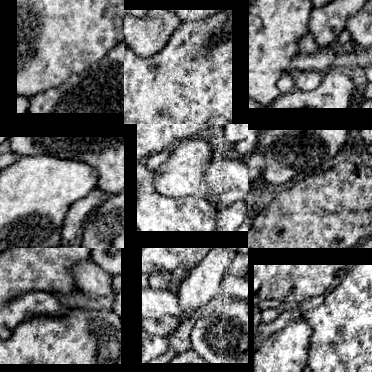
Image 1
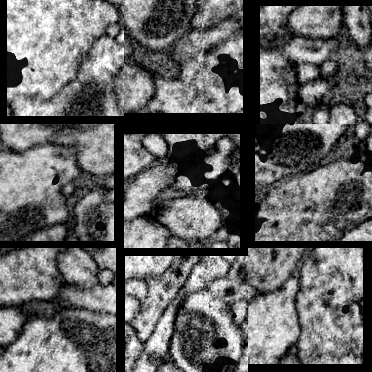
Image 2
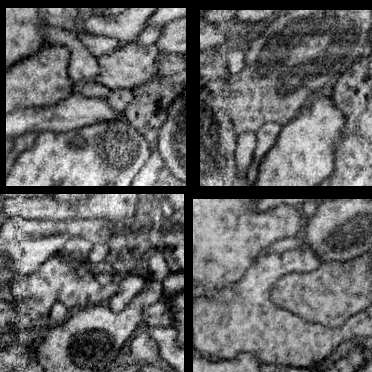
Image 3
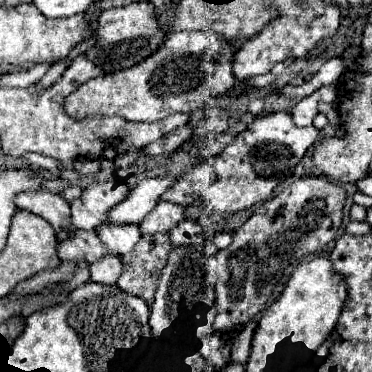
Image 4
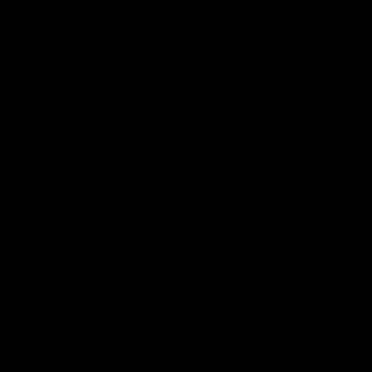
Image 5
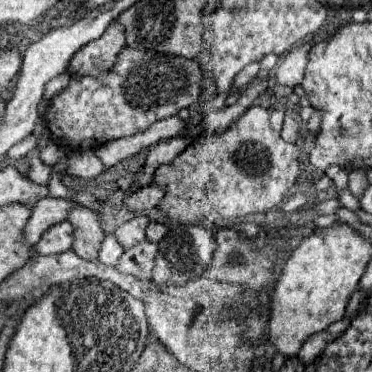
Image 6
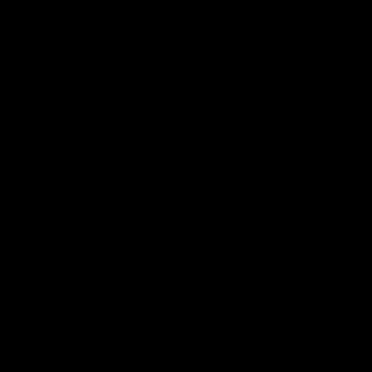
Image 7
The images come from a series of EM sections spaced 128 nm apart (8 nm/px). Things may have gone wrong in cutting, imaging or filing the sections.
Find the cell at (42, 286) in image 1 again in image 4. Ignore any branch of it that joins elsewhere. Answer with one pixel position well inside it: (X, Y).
(31, 247)

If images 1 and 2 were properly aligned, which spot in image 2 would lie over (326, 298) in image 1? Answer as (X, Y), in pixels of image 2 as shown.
(308, 270)

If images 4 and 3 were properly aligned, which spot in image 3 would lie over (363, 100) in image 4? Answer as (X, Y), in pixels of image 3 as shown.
(175, 293)

